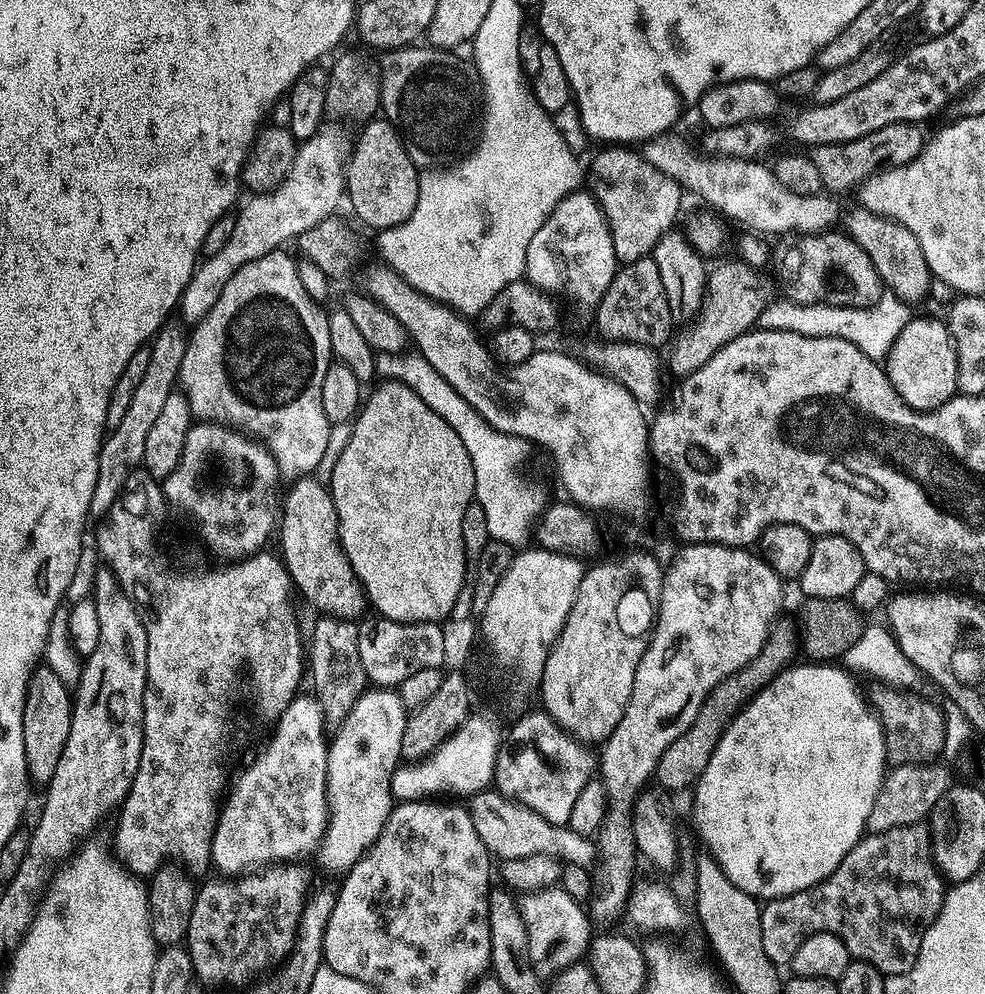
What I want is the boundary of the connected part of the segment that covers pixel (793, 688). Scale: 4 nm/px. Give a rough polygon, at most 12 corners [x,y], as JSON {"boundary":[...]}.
{"boundary":[[789,666],[694,784],[707,855],[764,902],[865,835],[884,728]]}

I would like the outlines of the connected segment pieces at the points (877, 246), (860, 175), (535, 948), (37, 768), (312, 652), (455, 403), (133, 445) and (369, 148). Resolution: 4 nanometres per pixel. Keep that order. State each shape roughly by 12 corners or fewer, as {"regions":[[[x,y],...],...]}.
{"regions":[[[859,206],[847,235],[881,285],[915,306],[934,285],[918,238]],[[916,122],[882,126],[810,155],[829,193],[913,160]],[[557,886],[519,897],[541,978],[585,959],[594,928]],[[32,671],[22,714],[28,778],[48,785],[70,738],[74,696]],[[321,615],[306,644],[311,691],[335,730],[369,687],[359,627]],[[380,354],[462,438],[491,539],[531,541],[546,507],[534,451],[494,430],[421,354]],[[169,322],[146,375],[101,443],[89,513],[103,517],[141,467],[146,437],[177,387],[189,333]],[[387,118],[363,125],[346,200],[375,230],[418,206],[420,172]]]}

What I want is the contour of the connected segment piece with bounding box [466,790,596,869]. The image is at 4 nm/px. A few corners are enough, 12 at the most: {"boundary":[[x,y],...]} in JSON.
{"boundary":[[478,792],[466,807],[497,861],[550,854],[593,867],[596,845],[567,824]]}

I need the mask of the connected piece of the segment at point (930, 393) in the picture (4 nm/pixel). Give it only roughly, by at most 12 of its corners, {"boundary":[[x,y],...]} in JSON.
{"boundary":[[909,319],[882,367],[902,402],[933,412],[957,395],[943,319]]}

